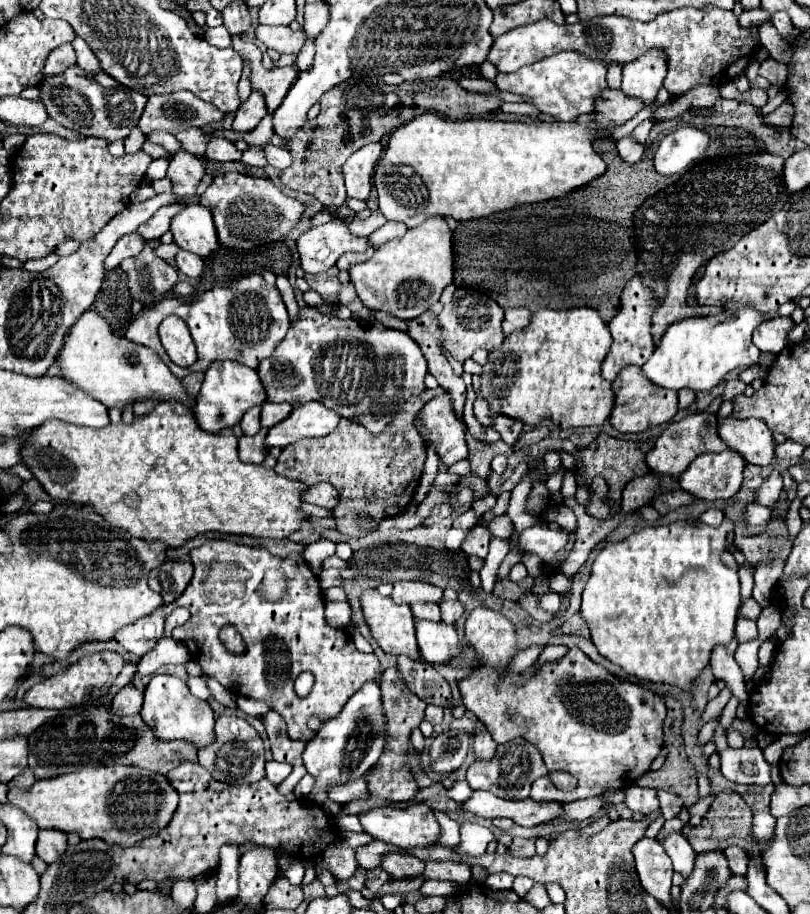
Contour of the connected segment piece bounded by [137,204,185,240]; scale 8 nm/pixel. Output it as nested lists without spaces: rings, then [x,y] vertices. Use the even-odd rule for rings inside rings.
[[[177,204],[175,208],[161,208],[149,222],[141,224],[137,228],[137,234],[143,238],[143,240],[157,240],[161,238],[167,230],[169,230],[169,224],[171,224],[171,218],[179,212],[179,208],[183,208],[185,204]]]

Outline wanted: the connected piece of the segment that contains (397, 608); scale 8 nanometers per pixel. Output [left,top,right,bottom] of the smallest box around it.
[361,588,419,660]

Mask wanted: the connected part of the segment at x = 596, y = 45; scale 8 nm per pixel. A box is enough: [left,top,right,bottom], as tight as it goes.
[487,8,755,96]

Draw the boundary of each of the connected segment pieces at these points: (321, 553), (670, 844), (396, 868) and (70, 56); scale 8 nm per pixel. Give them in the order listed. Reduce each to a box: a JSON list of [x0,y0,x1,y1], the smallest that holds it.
[[303,538,335,574],[663,834,695,878],[381,852,423,878],[43,42,75,74]]

